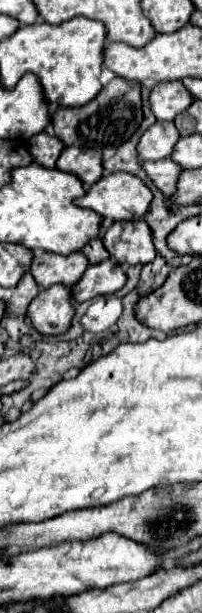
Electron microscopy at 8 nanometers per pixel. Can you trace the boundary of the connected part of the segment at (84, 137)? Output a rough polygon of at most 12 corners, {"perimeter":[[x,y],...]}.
{"perimeter":[[114,77],[82,107],[50,107],[64,145],[120,147],[140,127],[136,83]]}

